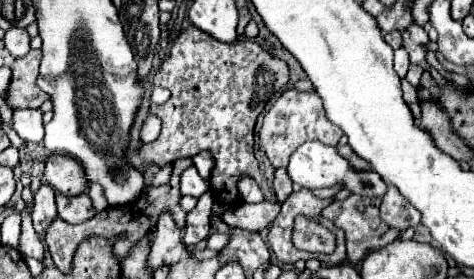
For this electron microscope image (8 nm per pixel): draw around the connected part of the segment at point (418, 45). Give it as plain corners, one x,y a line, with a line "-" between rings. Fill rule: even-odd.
409,26
409,28
405,28
403,32
401,32
401,36
403,36
403,48
409,52
409,58
411,58
411,64
421,64
421,66
429,71
440,86
445,86
447,81
445,78
435,69
433,69
427,62
425,62
425,46
427,46
427,42
429,42
429,38
427,38
427,32
423,30
423,28
419,28
419,26

